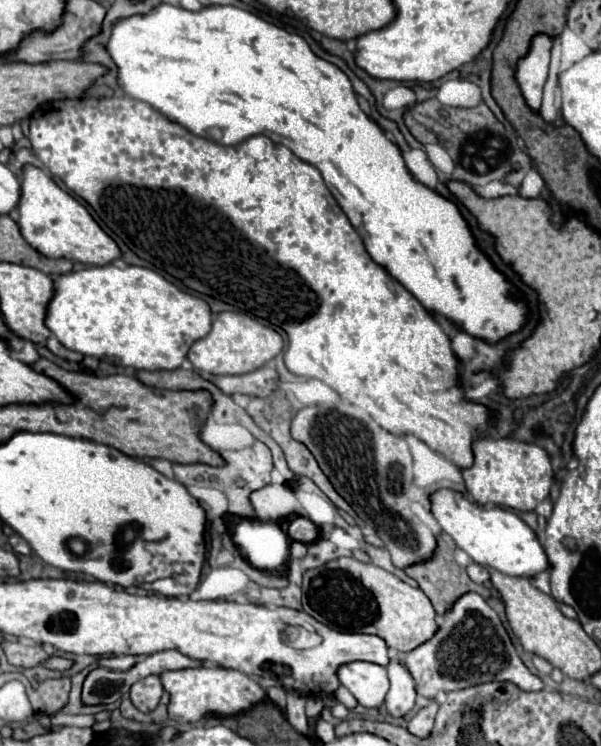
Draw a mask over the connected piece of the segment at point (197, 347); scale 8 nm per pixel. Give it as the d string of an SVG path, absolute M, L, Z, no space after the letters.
M220 312L212 324L208 336L196 340L188 352L188 360L194 364L194 370L208 374L248 374L250 370L262 368L266 362L276 358L282 352L282 336L256 322L244 312Z

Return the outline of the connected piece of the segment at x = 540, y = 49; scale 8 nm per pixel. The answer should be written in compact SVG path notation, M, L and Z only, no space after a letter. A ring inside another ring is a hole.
M538 34L532 40L530 52L518 62L518 68L516 68L516 80L532 110L540 110L542 88L548 78L550 48L552 48L552 38Z

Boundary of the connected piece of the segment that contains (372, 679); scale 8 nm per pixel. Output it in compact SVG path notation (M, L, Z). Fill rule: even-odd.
M350 662L340 666L338 678L346 686L360 706L380 708L386 700L386 690L390 680L386 678L386 668L372 662Z

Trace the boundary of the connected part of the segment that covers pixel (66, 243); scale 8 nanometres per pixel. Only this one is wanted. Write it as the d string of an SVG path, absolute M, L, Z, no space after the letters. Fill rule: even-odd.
M36 166L24 168L18 216L18 224L26 242L46 258L66 258L88 266L106 266L122 258L118 244L96 224L90 212L66 190L62 190L50 174Z

